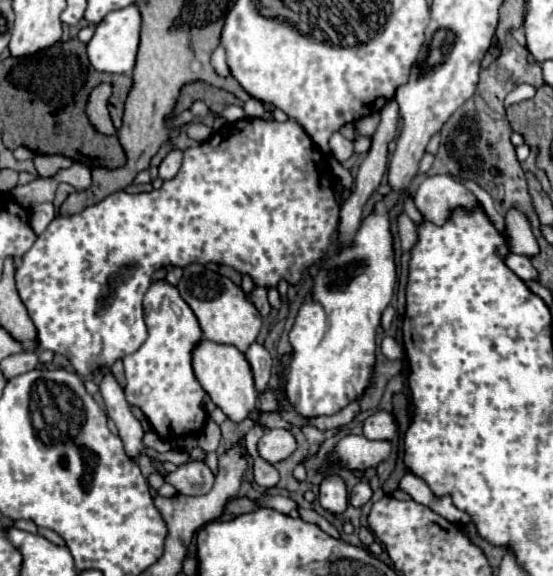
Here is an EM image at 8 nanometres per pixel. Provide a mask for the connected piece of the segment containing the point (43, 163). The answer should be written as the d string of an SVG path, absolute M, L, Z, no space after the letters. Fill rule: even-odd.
M35 155L33 163L35 163L37 173L41 177L49 177L49 175L55 175L59 171L61 155Z

